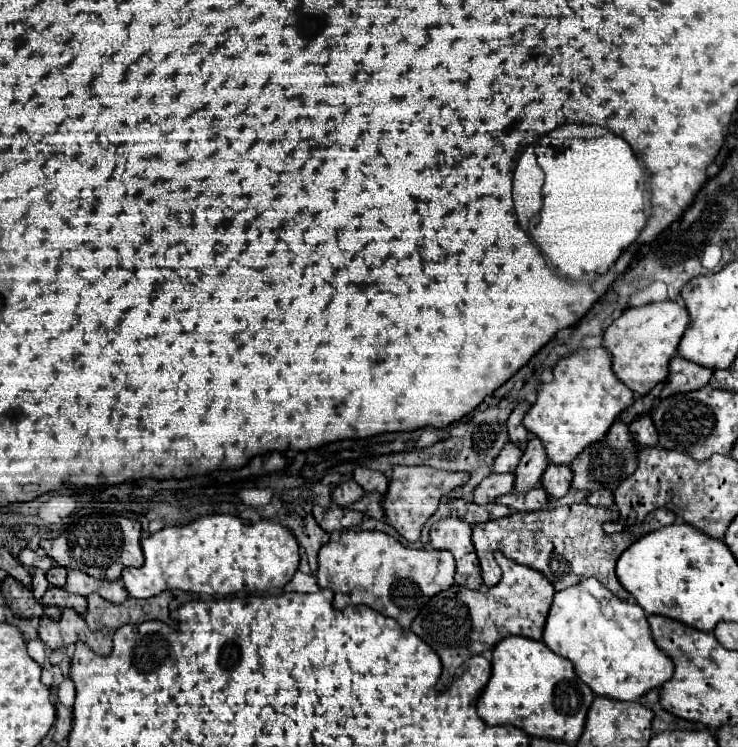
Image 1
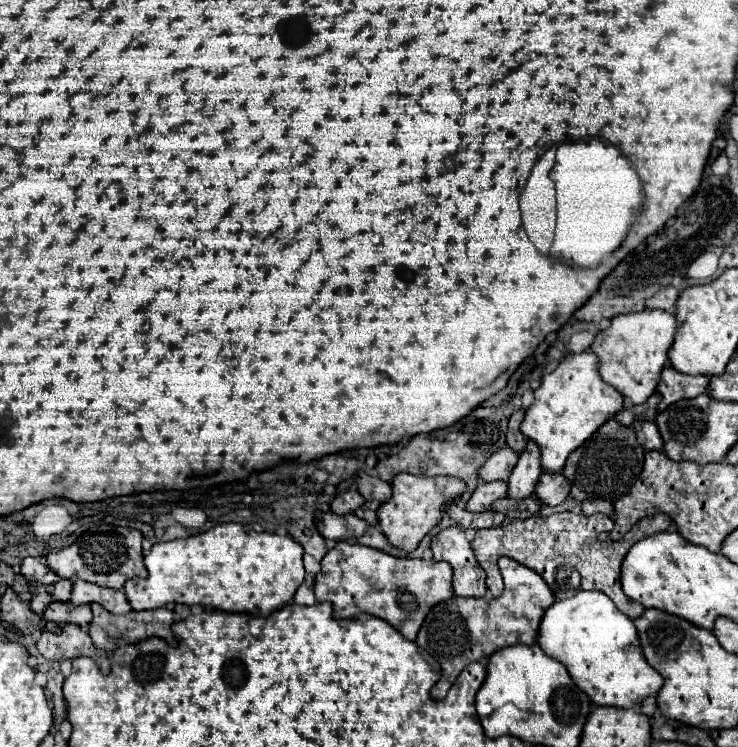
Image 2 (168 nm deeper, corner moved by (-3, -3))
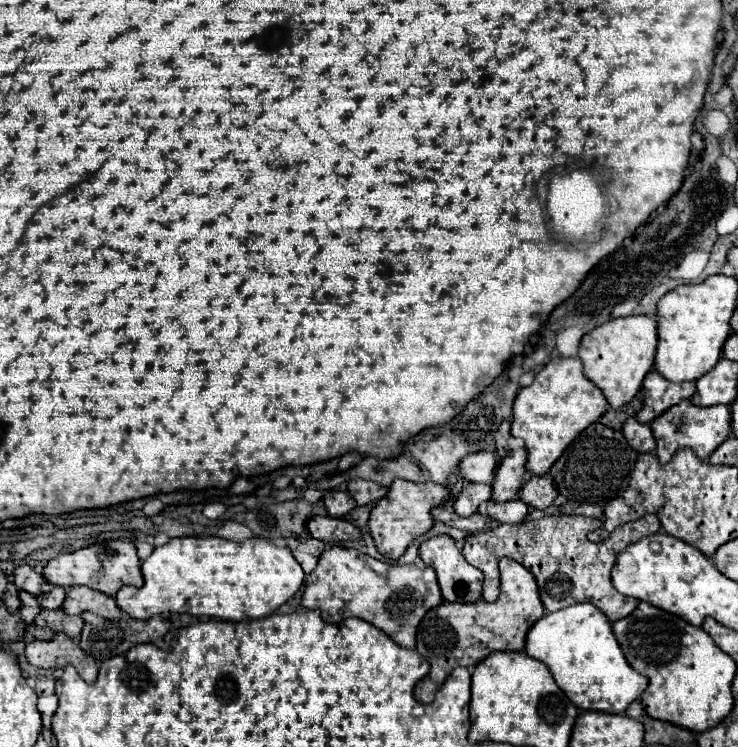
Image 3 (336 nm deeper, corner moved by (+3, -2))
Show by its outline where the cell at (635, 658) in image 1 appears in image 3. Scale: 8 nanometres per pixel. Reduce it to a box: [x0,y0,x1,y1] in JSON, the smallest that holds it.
[526,603,648,713]

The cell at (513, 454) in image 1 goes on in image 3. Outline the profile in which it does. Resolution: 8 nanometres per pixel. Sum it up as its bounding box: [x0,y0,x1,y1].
[460,451,498,483]

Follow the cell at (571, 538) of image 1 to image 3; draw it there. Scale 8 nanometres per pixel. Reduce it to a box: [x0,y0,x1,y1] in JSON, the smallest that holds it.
[462,515,660,621]

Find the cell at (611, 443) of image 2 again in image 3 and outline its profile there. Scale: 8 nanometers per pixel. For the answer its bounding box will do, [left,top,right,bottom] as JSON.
[550,423,638,507]

